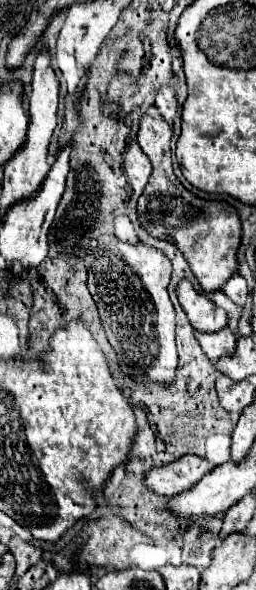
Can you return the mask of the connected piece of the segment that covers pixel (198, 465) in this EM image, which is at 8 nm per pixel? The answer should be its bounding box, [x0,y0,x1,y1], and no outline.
[146,455,214,497]

